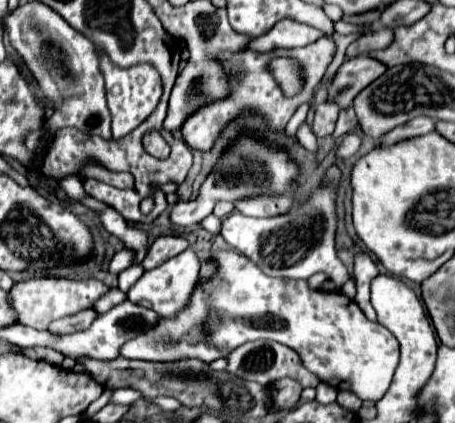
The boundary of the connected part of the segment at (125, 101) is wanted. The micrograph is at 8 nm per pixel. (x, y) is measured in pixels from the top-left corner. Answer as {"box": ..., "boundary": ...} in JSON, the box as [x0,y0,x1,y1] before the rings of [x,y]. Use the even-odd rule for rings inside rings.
{"box":[100,53,162,139],"boundary":[[[100,53],[100,69],[104,71],[108,109],[112,113],[112,139],[122,139],[154,113],[154,109],[158,107],[158,101],[162,97],[162,81],[160,81],[158,71],[150,63],[136,65],[130,69],[120,69],[120,67],[108,63],[108,55],[102,55],[102,53]]]}

